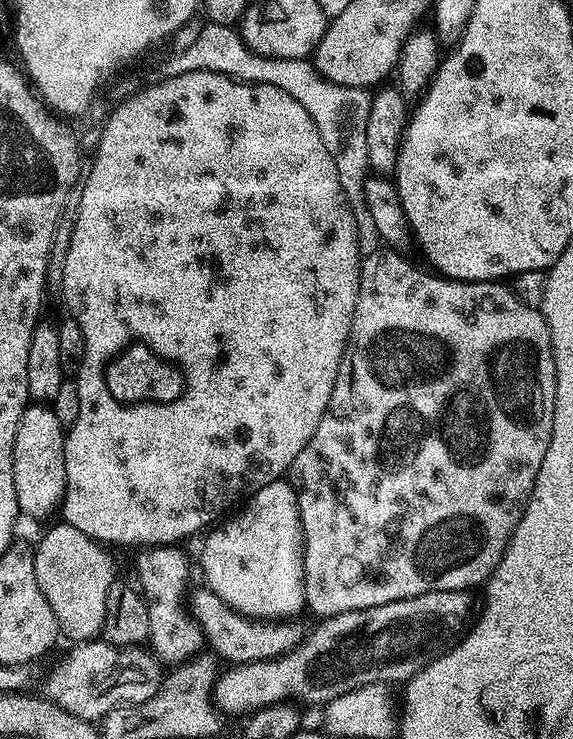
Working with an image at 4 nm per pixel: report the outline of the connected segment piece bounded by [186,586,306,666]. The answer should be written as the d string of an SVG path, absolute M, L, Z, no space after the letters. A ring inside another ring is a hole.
M207 586L193 587L186 596L186 611L204 635L204 643L213 657L229 665L249 664L258 660L272 660L275 656L294 650L306 635L306 628L289 618L281 622L248 619L235 612L228 604L211 592ZM212 648L212 649L211 649ZM221 656L221 657L220 657Z

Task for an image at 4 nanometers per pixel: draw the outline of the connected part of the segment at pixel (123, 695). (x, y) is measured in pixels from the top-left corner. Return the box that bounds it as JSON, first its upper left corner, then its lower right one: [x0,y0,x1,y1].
[42,640,156,722]

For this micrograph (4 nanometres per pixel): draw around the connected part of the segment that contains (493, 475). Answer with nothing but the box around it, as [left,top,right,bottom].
[290,246,556,618]

